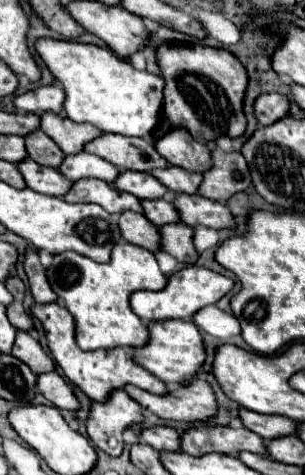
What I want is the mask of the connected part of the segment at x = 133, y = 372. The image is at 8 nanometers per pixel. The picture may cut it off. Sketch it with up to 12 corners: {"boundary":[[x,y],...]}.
{"boundary":[[58,303],[34,305],[54,361],[92,401],[114,389],[154,395],[166,383],[132,349],[82,351],[74,317]]}

